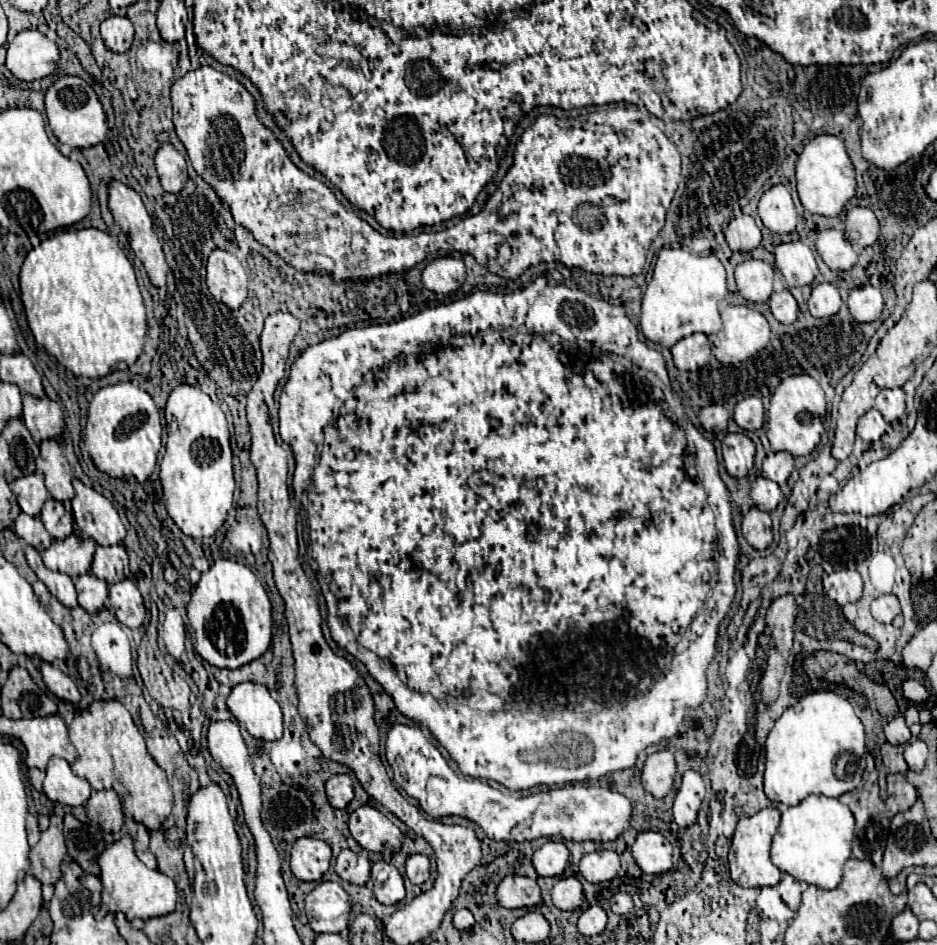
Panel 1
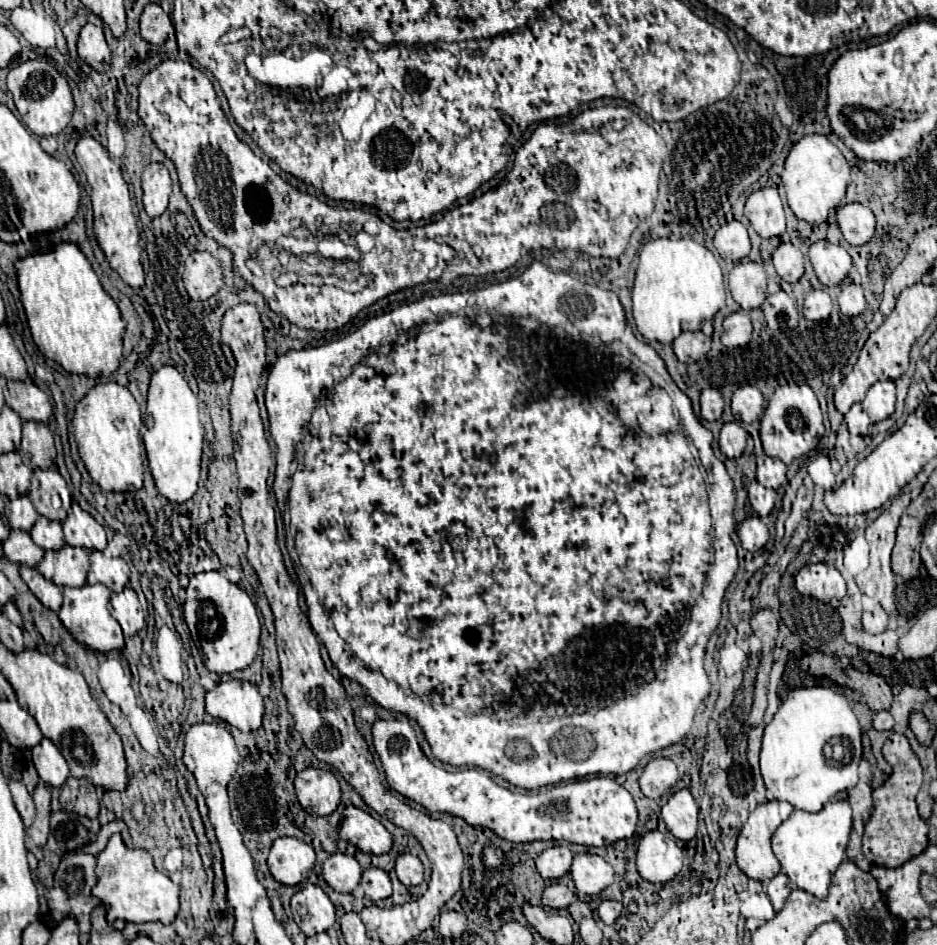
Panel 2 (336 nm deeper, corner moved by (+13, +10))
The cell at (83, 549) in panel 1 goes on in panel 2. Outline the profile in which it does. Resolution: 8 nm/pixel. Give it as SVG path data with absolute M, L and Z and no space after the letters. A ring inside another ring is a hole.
M65 544L59 550L47 550L37 570L57 586L81 586L87 580L89 550Z

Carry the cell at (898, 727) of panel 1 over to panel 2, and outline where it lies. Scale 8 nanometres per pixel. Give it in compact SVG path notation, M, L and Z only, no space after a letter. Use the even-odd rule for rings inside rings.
M881 710L881 712L875 712L873 714L873 728L875 730L891 730L893 728L893 716L887 712L887 710Z

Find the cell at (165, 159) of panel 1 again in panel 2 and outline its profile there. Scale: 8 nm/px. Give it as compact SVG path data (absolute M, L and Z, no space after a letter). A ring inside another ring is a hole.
M151 162L143 170L143 206L145 212L155 218L167 210L167 198L171 194L169 170L163 162Z

